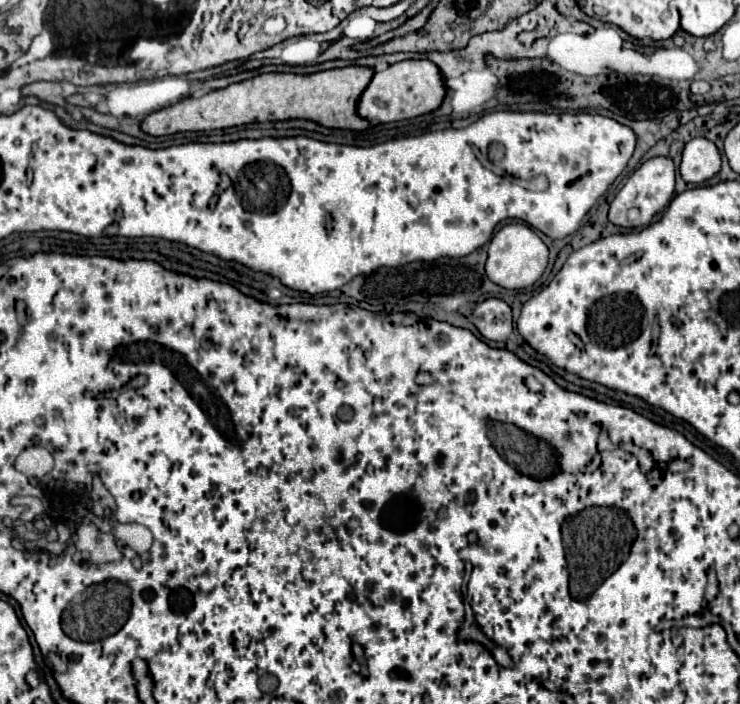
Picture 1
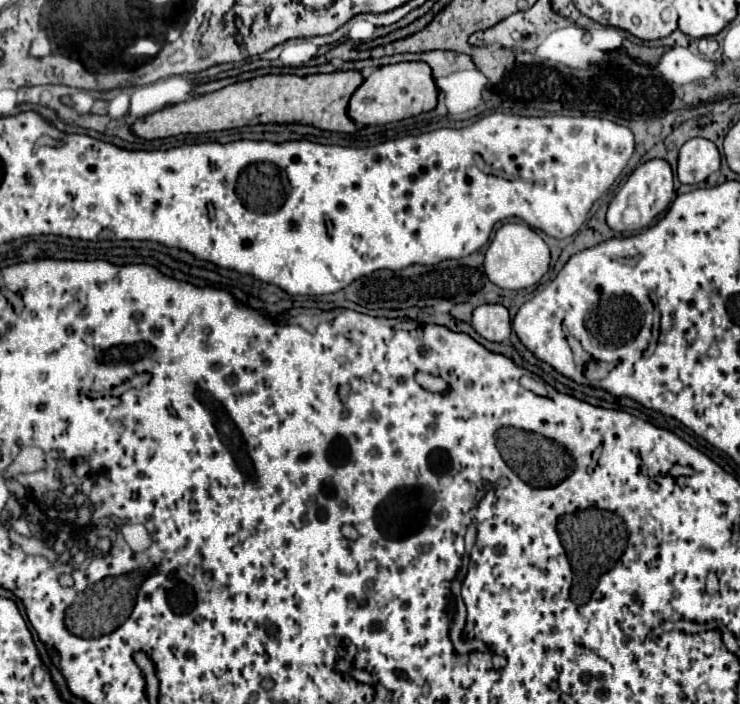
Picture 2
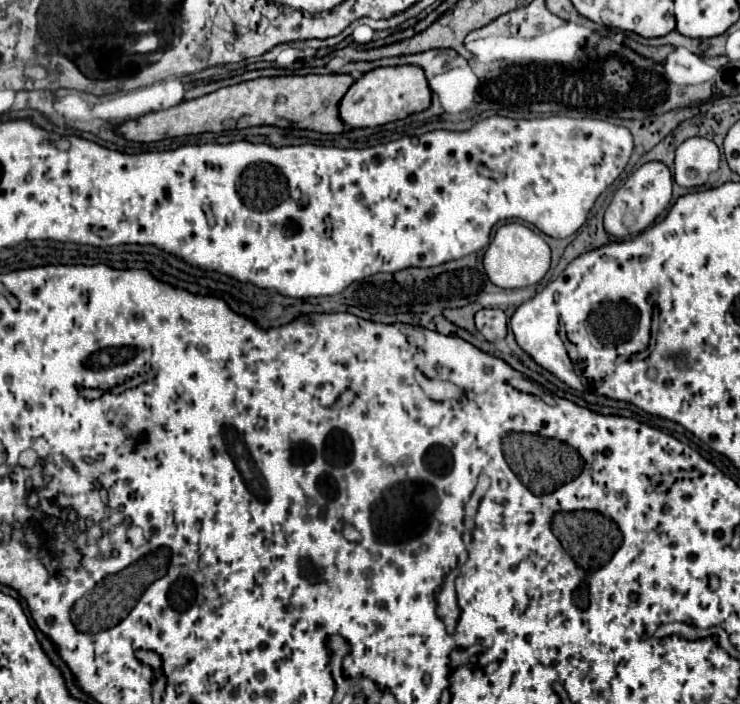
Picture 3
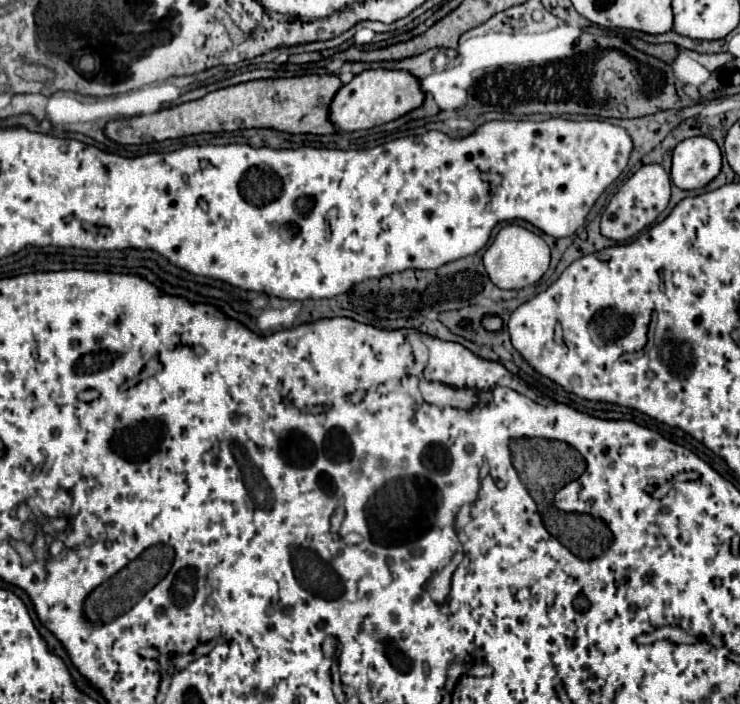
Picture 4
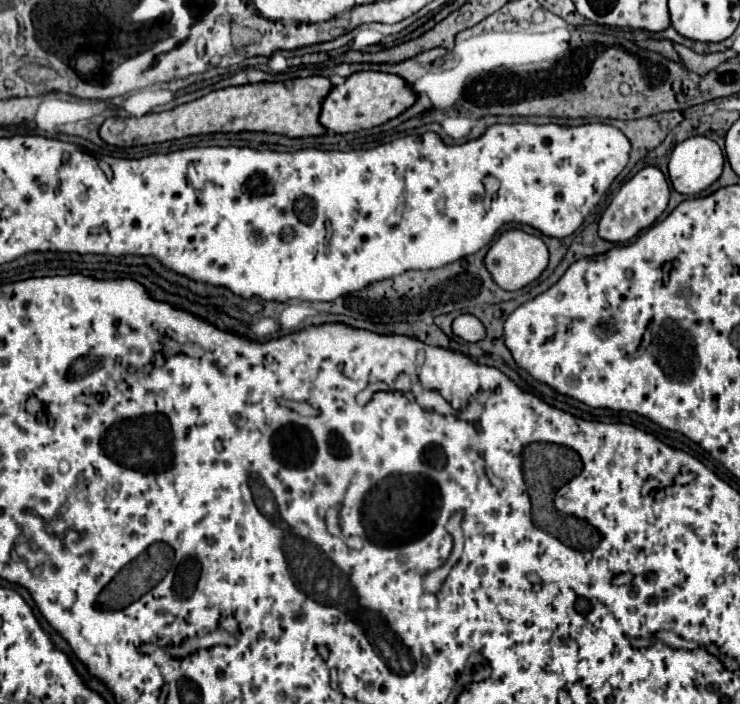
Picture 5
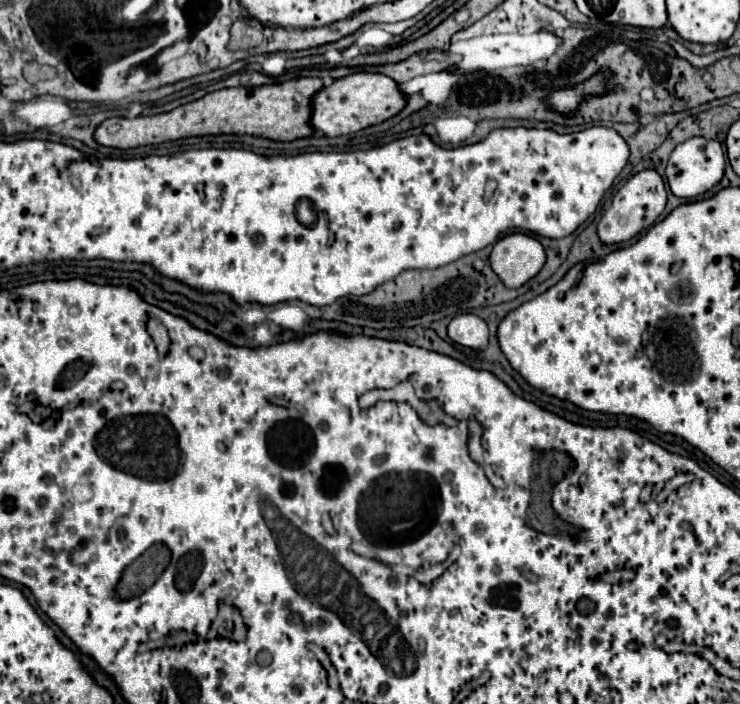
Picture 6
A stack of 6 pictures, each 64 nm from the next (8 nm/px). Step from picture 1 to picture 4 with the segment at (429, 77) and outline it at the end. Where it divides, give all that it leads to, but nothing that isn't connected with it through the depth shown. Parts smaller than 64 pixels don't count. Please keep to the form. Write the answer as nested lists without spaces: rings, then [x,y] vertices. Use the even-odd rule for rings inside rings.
[[[364,70],[356,74],[348,84],[338,90],[338,96],[330,102],[330,122],[344,132],[374,128],[396,120],[424,102],[420,80],[400,70]]]

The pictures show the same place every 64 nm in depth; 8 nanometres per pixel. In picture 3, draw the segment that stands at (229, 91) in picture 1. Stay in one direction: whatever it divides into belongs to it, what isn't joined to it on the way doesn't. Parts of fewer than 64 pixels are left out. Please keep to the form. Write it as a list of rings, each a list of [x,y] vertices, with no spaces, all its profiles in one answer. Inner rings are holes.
[[[326,74],[326,76],[278,76],[278,78],[256,78],[250,82],[220,88],[196,100],[180,102],[168,110],[150,112],[134,120],[126,120],[116,128],[126,140],[132,142],[156,142],[164,138],[176,138],[200,132],[224,132],[240,130],[250,126],[278,126],[278,128],[298,128],[314,130],[322,134],[340,134],[346,130],[338,116],[340,98],[352,86],[348,74]]]

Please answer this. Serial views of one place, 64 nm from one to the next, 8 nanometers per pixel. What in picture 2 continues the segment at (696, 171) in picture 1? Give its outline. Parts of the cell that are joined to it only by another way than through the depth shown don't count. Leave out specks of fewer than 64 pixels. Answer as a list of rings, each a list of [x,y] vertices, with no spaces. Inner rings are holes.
[[[706,138],[688,140],[678,152],[676,176],[682,184],[700,184],[720,168],[720,152]]]

